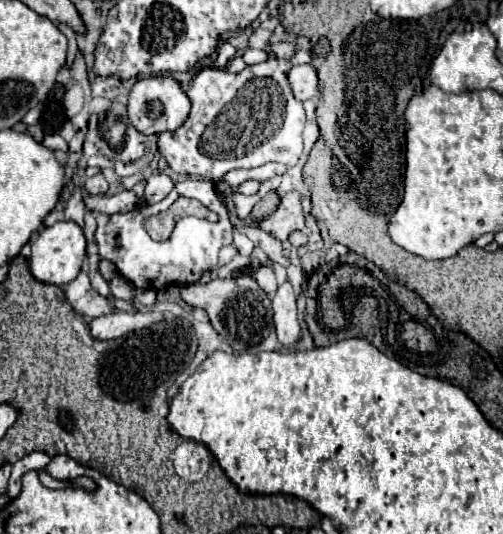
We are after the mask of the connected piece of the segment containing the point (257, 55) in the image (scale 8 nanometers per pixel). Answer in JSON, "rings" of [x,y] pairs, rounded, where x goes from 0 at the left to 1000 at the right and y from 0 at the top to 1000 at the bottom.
{"rings":[[[489,90],[485,101],[481,101],[485,116],[489,120],[513,120],[513,116],[525,116],[533,109],[533,101],[525,94],[501,94],[501,90]]]}

